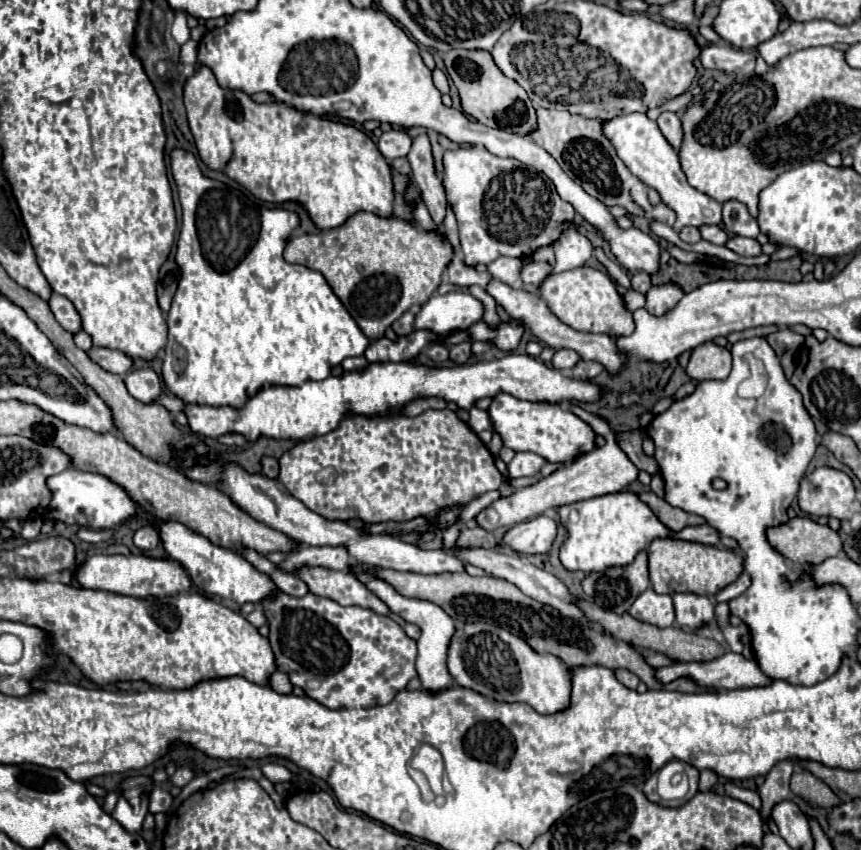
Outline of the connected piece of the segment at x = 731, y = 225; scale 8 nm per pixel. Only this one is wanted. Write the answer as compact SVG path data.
M741 201L723 203L723 225L725 225L725 231L741 237L757 237L761 233L757 221L749 215L745 203Z

